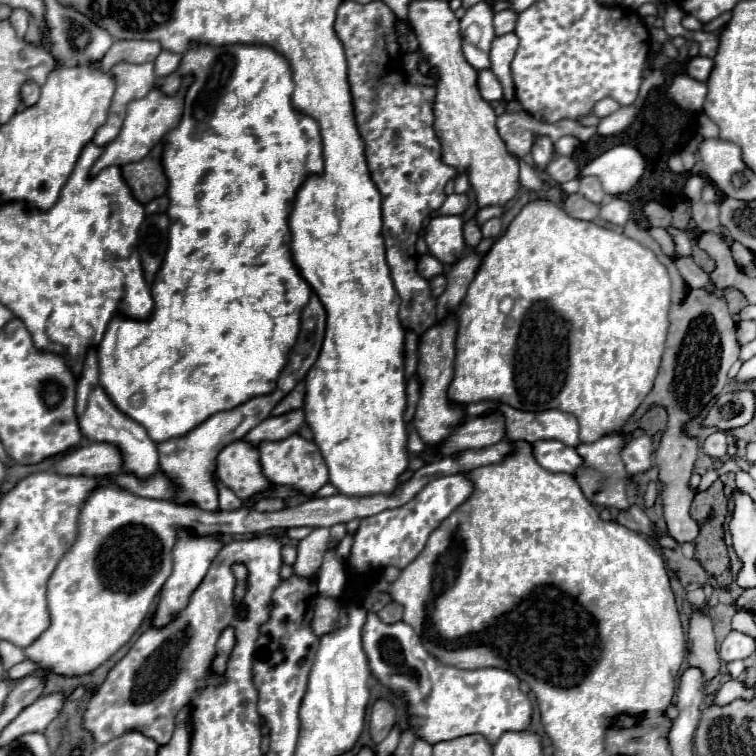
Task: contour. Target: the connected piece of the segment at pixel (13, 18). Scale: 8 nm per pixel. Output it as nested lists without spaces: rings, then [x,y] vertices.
[[[18,8],[18,10],[12,10],[12,14],[10,14],[8,20],[10,20],[12,28],[16,30],[16,34],[24,40],[26,38],[26,30],[28,30],[28,22],[30,22],[30,14],[26,10]]]

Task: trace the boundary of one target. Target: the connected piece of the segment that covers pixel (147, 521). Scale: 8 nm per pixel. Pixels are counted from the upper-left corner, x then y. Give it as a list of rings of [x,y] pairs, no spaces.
[[[508,440],[492,444],[490,448],[462,450],[460,454],[446,456],[424,464],[414,476],[402,482],[398,496],[328,496],[308,500],[296,508],[284,508],[278,512],[258,512],[254,508],[238,508],[228,512],[202,512],[200,508],[180,506],[168,500],[150,500],[130,494],[116,484],[102,482],[96,492],[84,502],[78,518],[78,538],[74,546],[58,562],[48,580],[48,612],[50,626],[38,640],[24,648],[24,656],[34,660],[40,670],[50,668],[50,674],[82,676],[104,664],[118,648],[122,648],[142,620],[154,606],[154,598],[162,590],[162,584],[172,572],[172,548],[178,528],[194,528],[194,532],[222,532],[222,536],[256,534],[272,528],[294,526],[334,526],[338,522],[350,522],[354,518],[374,516],[388,508],[400,508],[410,502],[428,482],[448,474],[466,474],[474,468],[498,464],[506,456],[514,454],[516,446]]]

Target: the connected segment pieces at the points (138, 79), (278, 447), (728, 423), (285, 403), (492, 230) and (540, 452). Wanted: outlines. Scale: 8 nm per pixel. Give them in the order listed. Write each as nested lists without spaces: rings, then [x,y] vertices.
[[[120,62],[112,68],[110,74],[116,80],[116,92],[112,98],[112,106],[108,110],[108,120],[96,132],[96,138],[94,138],[94,144],[100,148],[110,144],[110,140],[114,140],[118,136],[122,122],[126,118],[128,102],[140,100],[142,96],[146,96],[158,80],[154,76],[154,64],[152,62],[144,62],[144,64]]]
[[[294,434],[278,442],[260,442],[258,446],[260,452],[260,464],[262,464],[262,474],[272,482],[272,484],[284,484],[300,490],[302,494],[310,496],[314,494],[320,486],[328,482],[328,468],[326,462],[322,460],[322,454],[318,452],[318,446],[310,440],[304,440],[302,436]]]
[[[748,390],[720,394],[710,408],[704,426],[718,426],[720,430],[730,430],[748,424],[754,414],[754,394]]]
[[[300,382],[284,400],[278,402],[278,406],[272,410],[272,416],[280,416],[286,414],[290,410],[298,410],[304,406],[304,396],[306,396],[306,384]]]
[[[492,218],[482,226],[482,236],[484,238],[496,238],[502,232],[502,220],[500,218]]]
[[[538,440],[530,446],[536,462],[550,472],[572,474],[582,464],[582,458],[576,454],[576,448],[570,448],[558,440]]]

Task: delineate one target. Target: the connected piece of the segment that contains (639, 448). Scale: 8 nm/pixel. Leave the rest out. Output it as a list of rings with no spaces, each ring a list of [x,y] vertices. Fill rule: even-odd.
[[[642,434],[626,444],[622,450],[622,460],[628,468],[628,472],[646,472],[654,468],[654,442],[648,434]]]

